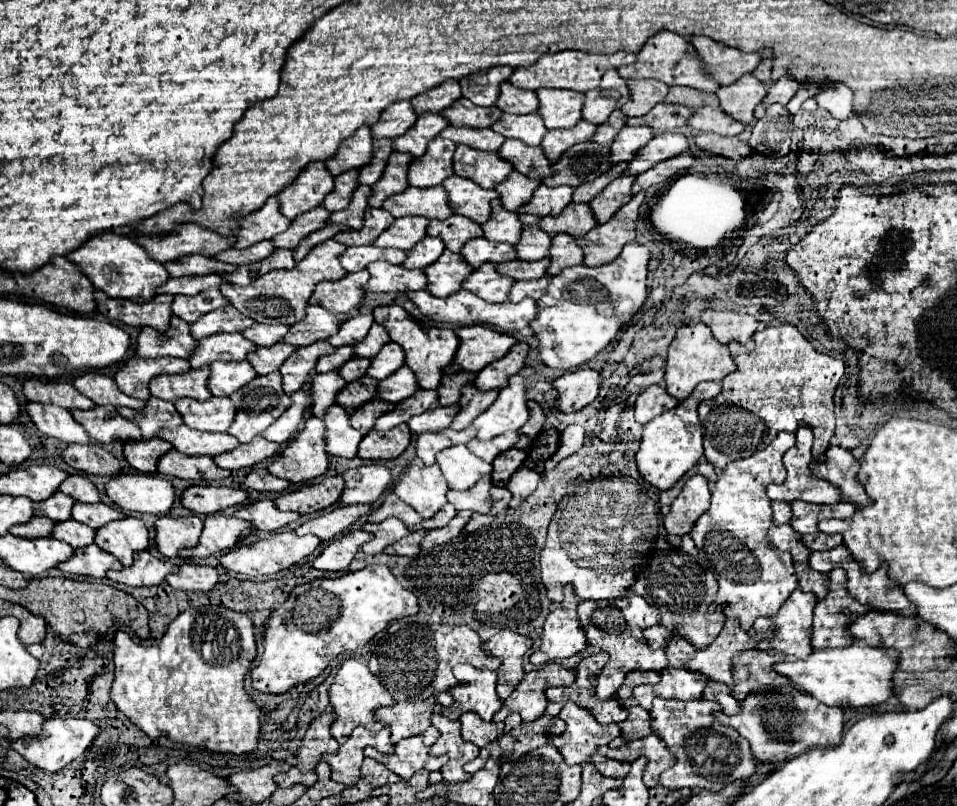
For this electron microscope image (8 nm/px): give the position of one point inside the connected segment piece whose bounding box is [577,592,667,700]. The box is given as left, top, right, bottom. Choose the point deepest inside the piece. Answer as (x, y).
(616, 626)

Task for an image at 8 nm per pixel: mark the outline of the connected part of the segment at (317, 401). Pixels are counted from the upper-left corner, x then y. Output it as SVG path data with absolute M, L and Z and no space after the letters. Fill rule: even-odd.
M337 372L315 374L311 382L311 396L313 396L313 414L317 418L325 418L325 412L335 404L337 392L345 388L345 380Z

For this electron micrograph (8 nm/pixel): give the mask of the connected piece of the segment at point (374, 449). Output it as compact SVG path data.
M399 424L387 432L369 432L359 444L359 458L399 458L411 442L411 430L407 424Z

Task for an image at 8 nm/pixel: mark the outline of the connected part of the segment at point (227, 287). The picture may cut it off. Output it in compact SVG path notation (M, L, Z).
M327 240L319 248L313 248L309 256L305 256L293 270L271 270L269 274L263 274L249 286L235 286L235 284L221 284L221 292L231 304L241 310L245 316L253 318L255 322L263 324L287 324L293 326L305 318L307 302L319 282L325 280L341 280L347 272L341 268L339 256L345 252L345 244L337 240Z

